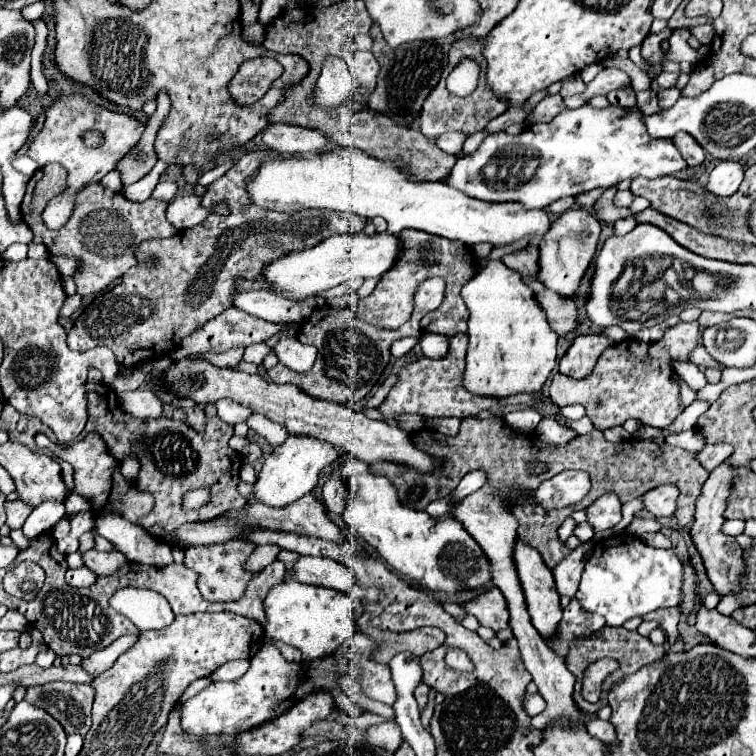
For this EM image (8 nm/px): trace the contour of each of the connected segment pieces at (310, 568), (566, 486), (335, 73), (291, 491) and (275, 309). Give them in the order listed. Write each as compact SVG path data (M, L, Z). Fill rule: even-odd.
M301 557L295 565L295 581L319 587L331 587L341 593L351 593L355 577L345 565L337 565L337 561L329 561L323 557Z
M563 471L537 489L537 499L541 503L545 501L547 509L559 509L577 503L577 499L581 501L585 493L589 493L589 475L581 471Z
M329 56L323 63L323 69L313 93L313 101L323 107L335 107L347 103L349 95L357 89L357 79L353 77L349 65L339 57Z
M289 435L289 439L281 447L275 447L273 453L265 459L263 469L261 469L261 473L253 485L251 495L257 503L269 505L269 507L291 505L317 485L321 469L335 463L339 455L341 455L341 451L335 445L317 441L315 437Z
M247 291L247 293L237 293L235 297L235 307L243 309L249 315L255 315L273 323L293 323L293 321L301 323L305 321L305 317L309 317L309 313L315 307L321 307L321 305L325 305L321 297L313 297L305 303L303 301L297 303L271 291Z

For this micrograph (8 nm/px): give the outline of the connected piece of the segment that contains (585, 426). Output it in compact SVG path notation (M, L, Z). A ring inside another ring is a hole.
M583 417L583 419L579 419L579 421L567 421L567 425L573 429L573 431L577 431L579 435L587 435L587 433L591 433L595 427L593 427L593 423L587 419L587 417Z

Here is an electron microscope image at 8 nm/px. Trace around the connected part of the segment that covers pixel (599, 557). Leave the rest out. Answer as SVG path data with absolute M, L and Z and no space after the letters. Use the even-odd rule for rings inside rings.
M623 533L595 543L575 597L585 611L599 613L611 627L619 627L631 617L643 617L655 609L677 607L683 599L681 589L683 565L673 549L655 549L635 535Z

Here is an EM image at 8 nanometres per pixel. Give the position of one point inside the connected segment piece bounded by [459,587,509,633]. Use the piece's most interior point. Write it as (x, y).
(490, 609)

